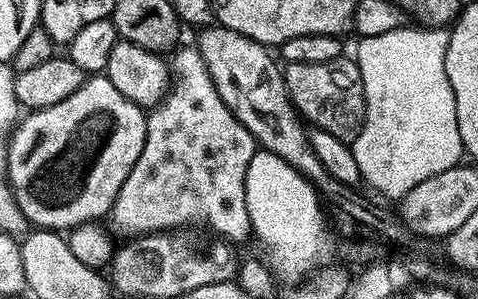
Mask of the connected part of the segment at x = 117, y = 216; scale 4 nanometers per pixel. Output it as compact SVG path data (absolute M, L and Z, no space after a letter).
M197 47L173 50L168 61L172 84L166 96L146 113L146 138L144 151L136 159L136 167L128 171L124 187L120 187L118 198L108 214L108 229L111 234L119 233L122 239L141 237L143 233L165 233L190 227L193 221L207 225L211 234L231 243L250 241L248 203L244 199L244 179L248 175L248 163L256 152L256 142L248 128L220 99L213 79L209 77L204 59Z

